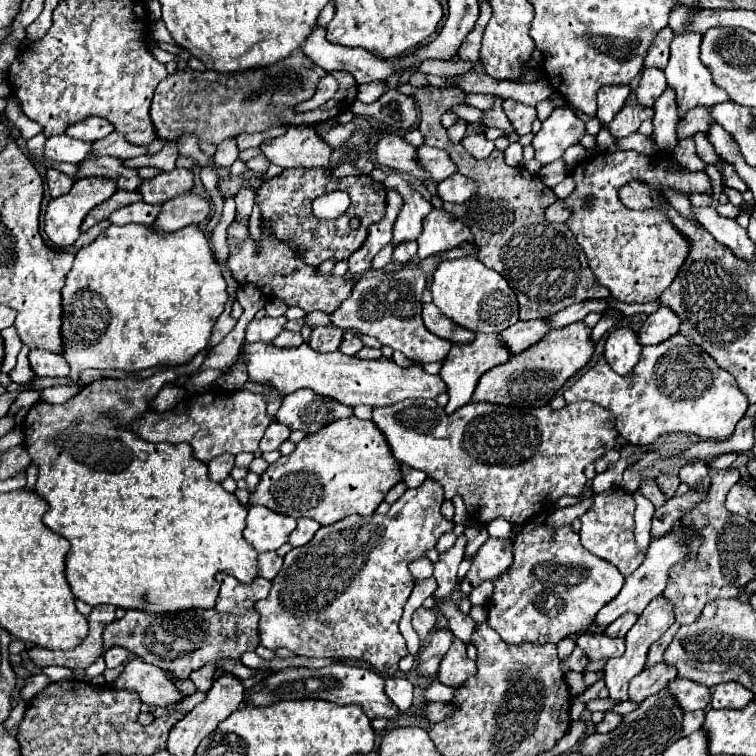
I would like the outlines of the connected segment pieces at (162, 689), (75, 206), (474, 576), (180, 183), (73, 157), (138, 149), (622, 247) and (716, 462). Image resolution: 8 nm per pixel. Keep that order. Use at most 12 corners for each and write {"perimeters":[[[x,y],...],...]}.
{"perimeters":[[[140,658],[126,664],[114,688],[166,708],[186,698],[162,668]],[[110,178],[76,180],[50,200],[48,238],[62,248],[80,236],[84,216],[116,192]],[[488,538],[462,580],[462,594],[512,564],[510,540]],[[186,168],[158,174],[138,186],[146,204],[160,204],[192,190]],[[66,134],[46,140],[44,154],[54,162],[80,164],[92,142]],[[120,132],[94,142],[94,156],[120,160],[148,152],[130,144]],[[634,150],[576,164],[570,226],[616,300],[654,302],[686,260],[658,210],[628,210],[630,178],[684,194],[706,174]],[[722,454],[708,462],[710,468],[728,468],[738,456]]]}

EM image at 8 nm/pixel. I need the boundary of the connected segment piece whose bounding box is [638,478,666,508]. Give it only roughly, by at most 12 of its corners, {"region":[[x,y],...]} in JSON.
{"region":[[644,478],[638,490],[656,508],[666,502],[664,492],[652,478]]}

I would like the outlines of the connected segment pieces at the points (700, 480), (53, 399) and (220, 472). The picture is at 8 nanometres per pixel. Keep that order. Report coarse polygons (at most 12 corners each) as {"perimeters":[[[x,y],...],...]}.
{"perimeters":[[[690,460],[680,468],[680,480],[694,486],[708,486],[704,460]],[[82,386],[44,388],[40,398],[48,404],[64,404]],[[220,454],[208,462],[208,476],[222,482],[234,468],[232,454]]]}

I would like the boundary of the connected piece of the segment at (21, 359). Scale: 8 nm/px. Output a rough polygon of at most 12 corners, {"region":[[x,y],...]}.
{"region":[[23,345],[16,368],[8,374],[16,384],[26,384],[34,378],[28,352]]}

